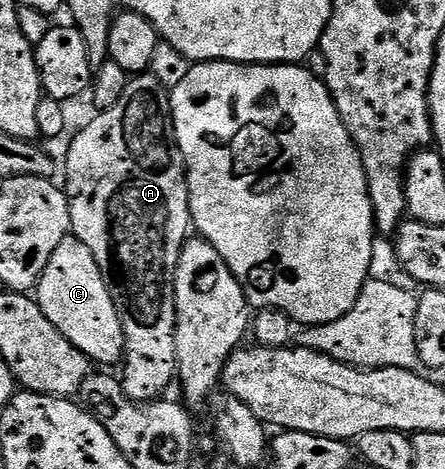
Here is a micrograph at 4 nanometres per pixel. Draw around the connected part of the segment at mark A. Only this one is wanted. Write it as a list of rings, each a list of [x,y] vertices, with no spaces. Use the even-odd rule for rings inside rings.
[[[148,72],[130,77],[123,96],[119,98],[119,104],[111,108],[94,113],[94,118],[74,136],[69,142],[69,151],[65,154],[65,166],[63,162],[63,174],[65,170],[65,182],[63,189],[66,198],[69,199],[69,225],[72,237],[78,238],[87,248],[91,248],[91,256],[105,271],[105,280],[109,284],[109,291],[113,297],[113,303],[123,324],[125,333],[125,356],[123,367],[125,374],[120,375],[121,387],[126,398],[132,402],[156,402],[169,390],[169,385],[174,385],[177,378],[177,293],[175,292],[175,276],[179,268],[179,258],[183,252],[187,239],[191,234],[191,219],[189,216],[189,179],[185,172],[183,152],[177,143],[177,133],[173,127],[173,113],[171,112],[171,91],[155,76]]]

